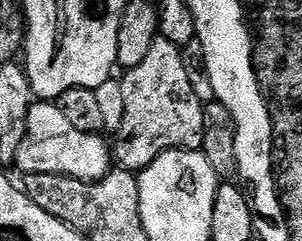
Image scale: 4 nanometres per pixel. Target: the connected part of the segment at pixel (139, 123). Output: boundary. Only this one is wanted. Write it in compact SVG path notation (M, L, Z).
M158 37L149 51L149 56L137 67L122 74L123 86L119 93L123 96L123 122L119 125L119 134L113 140L113 161L120 169L127 169L133 174L140 174L153 163L153 159L170 149L197 149L203 147L203 128L205 115L204 102L197 99L185 71L182 48L169 43L164 37Z

